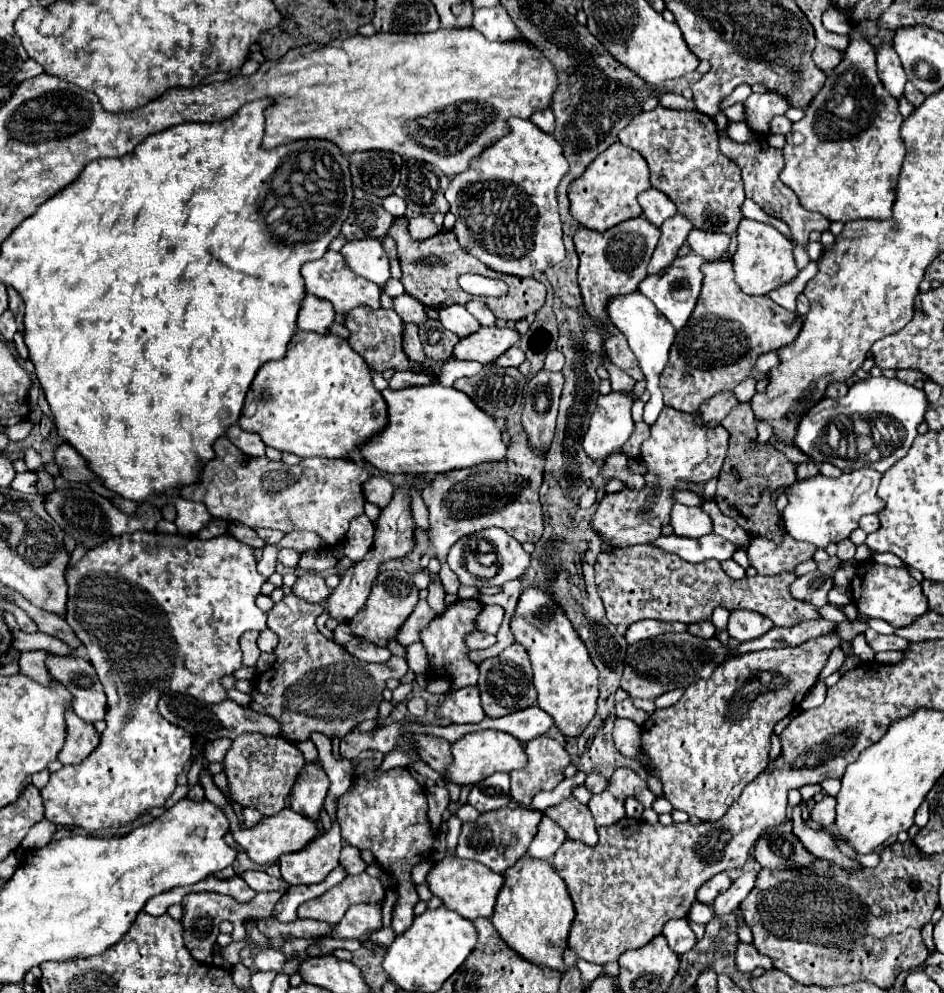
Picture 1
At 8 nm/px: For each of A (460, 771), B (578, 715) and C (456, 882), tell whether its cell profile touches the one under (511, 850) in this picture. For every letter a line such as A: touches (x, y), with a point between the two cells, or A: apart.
A: apart
B: apart
C: touches (478, 862)

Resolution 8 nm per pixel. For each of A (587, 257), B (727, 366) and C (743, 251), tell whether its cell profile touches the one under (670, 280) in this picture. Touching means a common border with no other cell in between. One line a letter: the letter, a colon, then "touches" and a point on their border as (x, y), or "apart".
A: touches (641, 281)
B: touches (697, 297)
C: apart

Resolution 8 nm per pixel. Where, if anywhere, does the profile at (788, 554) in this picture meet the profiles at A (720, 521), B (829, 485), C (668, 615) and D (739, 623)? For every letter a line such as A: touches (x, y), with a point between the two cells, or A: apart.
A: touches (746, 553)
B: touches (801, 541)
C: touches (774, 574)
D: apart

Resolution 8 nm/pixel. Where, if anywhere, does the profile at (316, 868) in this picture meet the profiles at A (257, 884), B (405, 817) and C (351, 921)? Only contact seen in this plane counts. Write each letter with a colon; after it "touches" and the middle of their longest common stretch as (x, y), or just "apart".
A: touches (285, 881)
B: touches (340, 829)
C: apart

